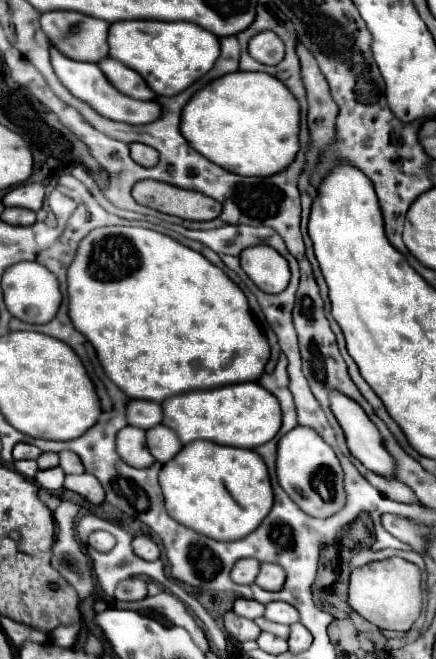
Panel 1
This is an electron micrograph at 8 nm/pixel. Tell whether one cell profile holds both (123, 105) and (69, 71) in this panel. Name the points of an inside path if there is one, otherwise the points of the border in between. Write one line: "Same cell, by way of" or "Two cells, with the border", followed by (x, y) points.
Same cell, by way of (94, 96)

